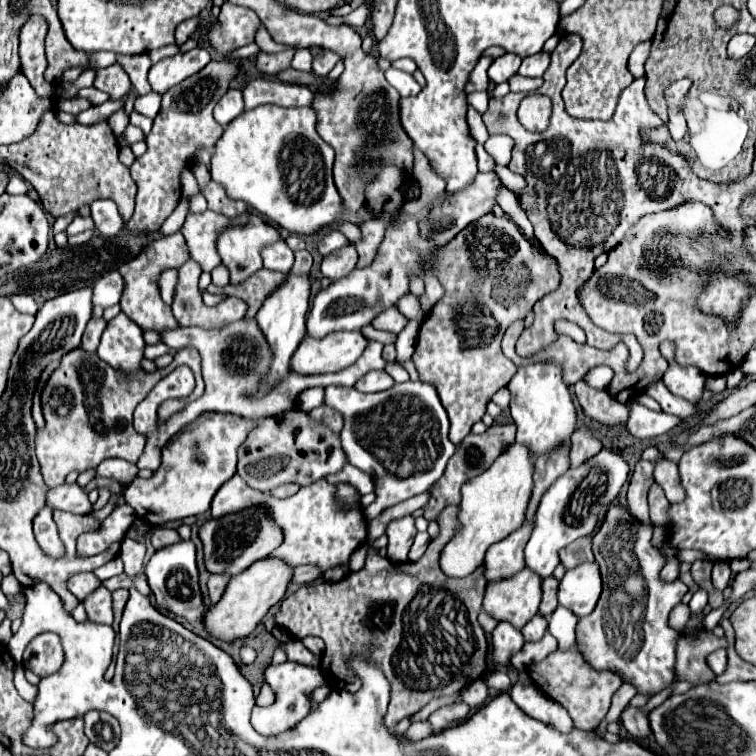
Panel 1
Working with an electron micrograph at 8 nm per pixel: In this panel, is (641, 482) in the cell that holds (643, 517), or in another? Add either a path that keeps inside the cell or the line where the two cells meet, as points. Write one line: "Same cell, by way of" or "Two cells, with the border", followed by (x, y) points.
Same cell, by way of (635, 500)

